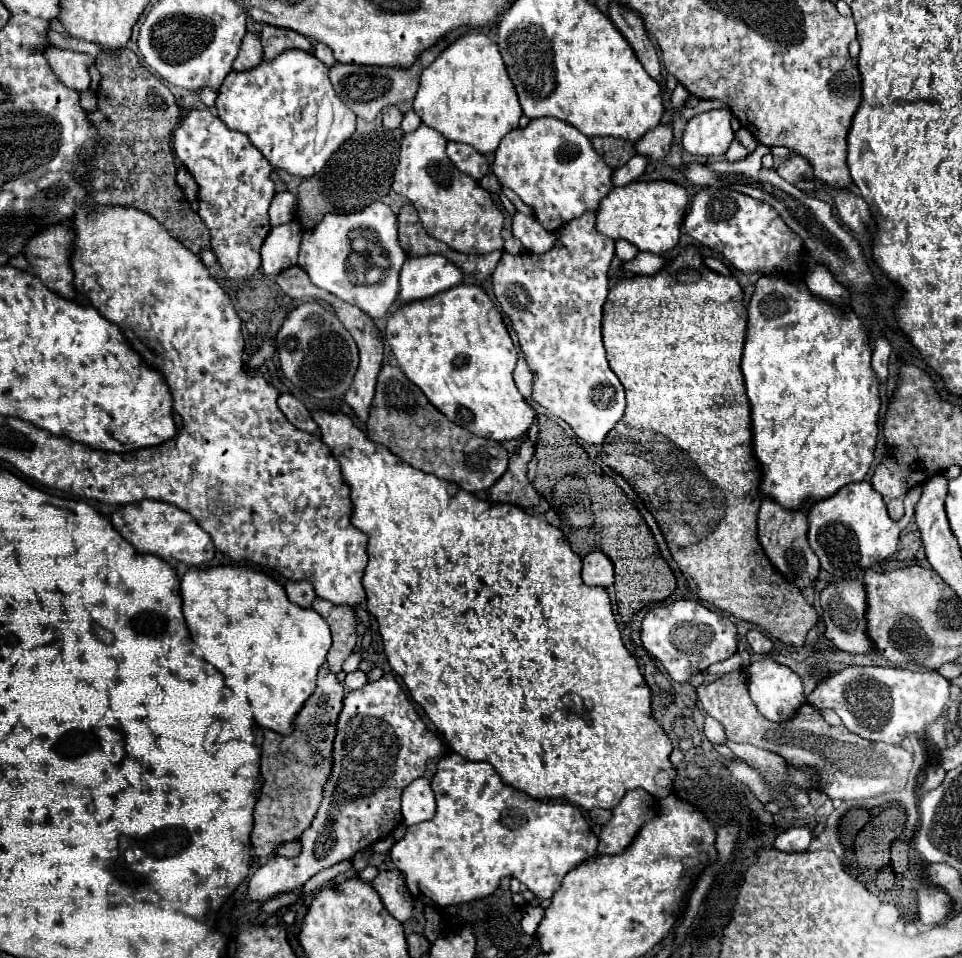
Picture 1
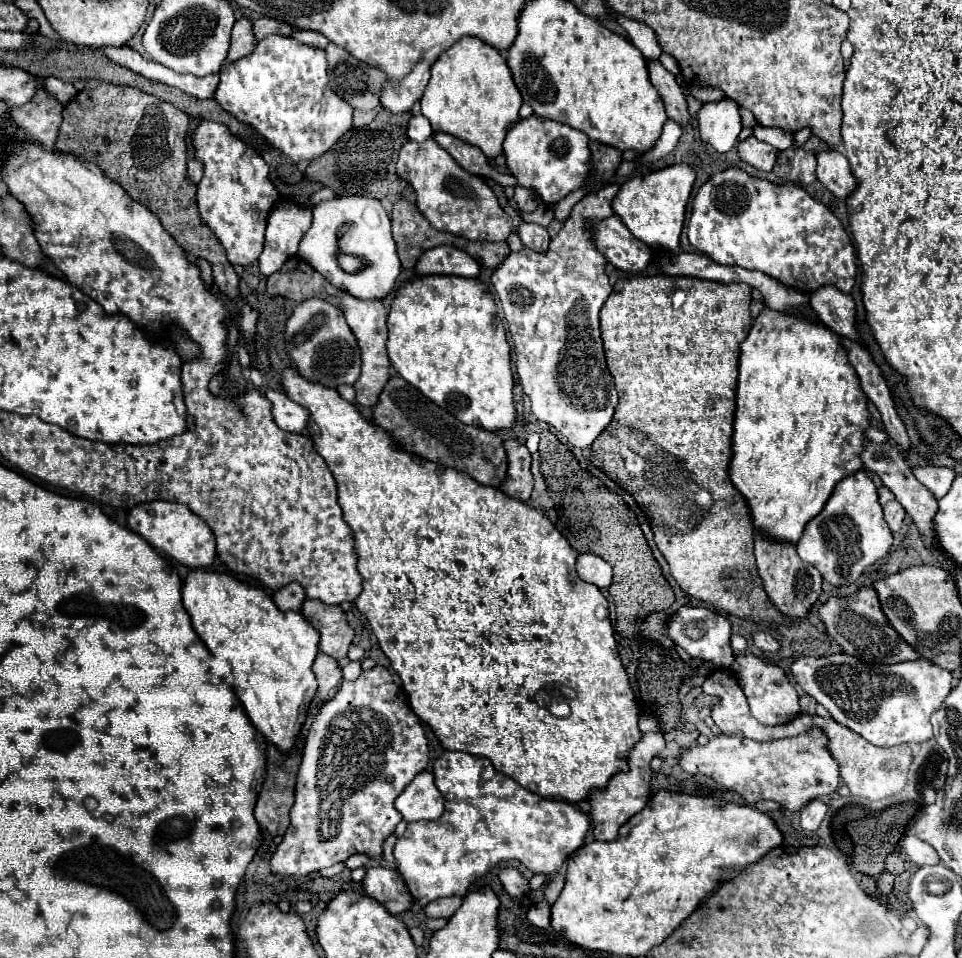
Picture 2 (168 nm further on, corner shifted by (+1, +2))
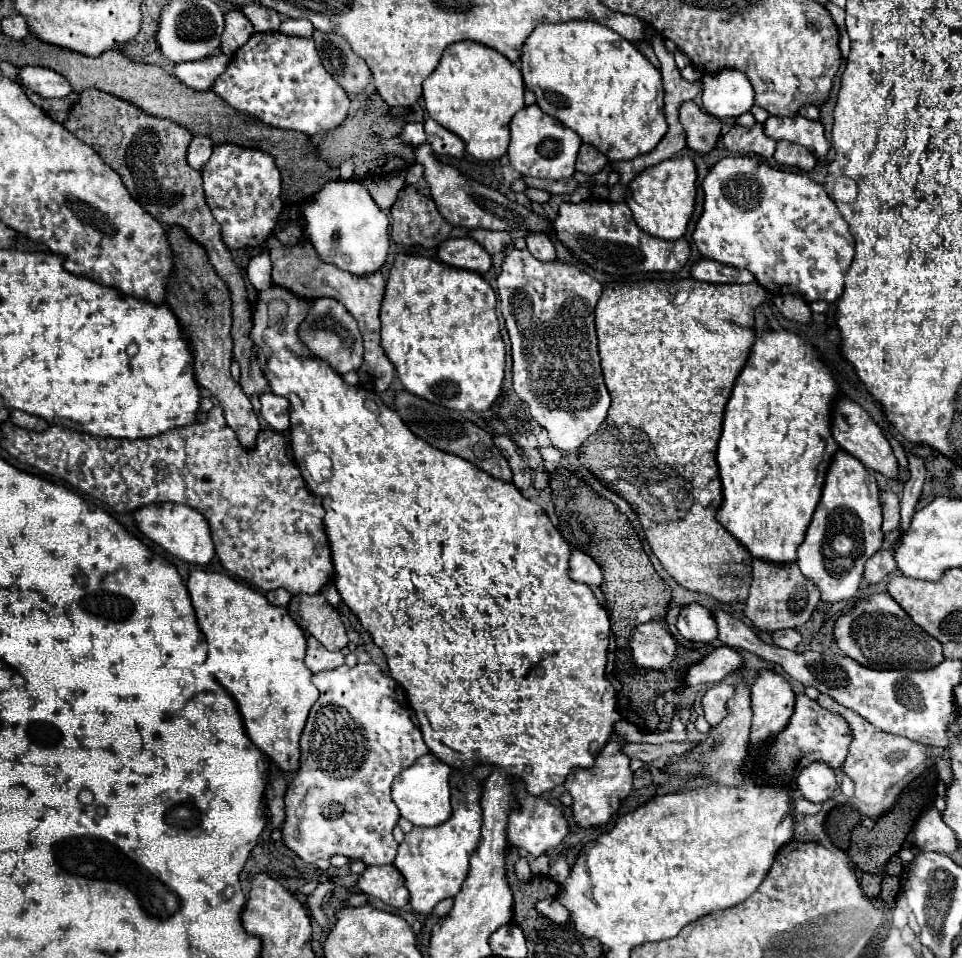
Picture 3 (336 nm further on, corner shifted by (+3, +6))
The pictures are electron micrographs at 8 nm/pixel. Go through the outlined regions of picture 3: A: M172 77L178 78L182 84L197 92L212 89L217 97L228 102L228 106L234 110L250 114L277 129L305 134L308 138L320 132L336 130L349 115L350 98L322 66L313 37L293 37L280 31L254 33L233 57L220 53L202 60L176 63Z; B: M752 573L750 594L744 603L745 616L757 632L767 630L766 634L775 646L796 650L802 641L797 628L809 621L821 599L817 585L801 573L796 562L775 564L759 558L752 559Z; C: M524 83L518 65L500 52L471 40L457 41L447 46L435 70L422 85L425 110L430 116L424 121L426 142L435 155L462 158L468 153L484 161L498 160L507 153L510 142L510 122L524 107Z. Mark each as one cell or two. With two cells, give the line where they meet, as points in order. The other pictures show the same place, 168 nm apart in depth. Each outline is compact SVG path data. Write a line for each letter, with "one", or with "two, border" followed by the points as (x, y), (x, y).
A: two, border (231, 57), (224, 70), (212, 83), (212, 88)
B: two, border (796, 629), (779, 628), (768, 635)
C: two, border (430, 116), (434, 121), (452, 131), (464, 143), (466, 152)

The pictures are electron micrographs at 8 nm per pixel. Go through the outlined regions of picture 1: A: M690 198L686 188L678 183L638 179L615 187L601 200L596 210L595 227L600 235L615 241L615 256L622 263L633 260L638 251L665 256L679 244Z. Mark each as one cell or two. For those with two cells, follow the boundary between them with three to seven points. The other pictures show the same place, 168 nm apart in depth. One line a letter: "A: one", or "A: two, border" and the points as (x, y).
A: two, border (615, 241), (625, 239), (639, 250)

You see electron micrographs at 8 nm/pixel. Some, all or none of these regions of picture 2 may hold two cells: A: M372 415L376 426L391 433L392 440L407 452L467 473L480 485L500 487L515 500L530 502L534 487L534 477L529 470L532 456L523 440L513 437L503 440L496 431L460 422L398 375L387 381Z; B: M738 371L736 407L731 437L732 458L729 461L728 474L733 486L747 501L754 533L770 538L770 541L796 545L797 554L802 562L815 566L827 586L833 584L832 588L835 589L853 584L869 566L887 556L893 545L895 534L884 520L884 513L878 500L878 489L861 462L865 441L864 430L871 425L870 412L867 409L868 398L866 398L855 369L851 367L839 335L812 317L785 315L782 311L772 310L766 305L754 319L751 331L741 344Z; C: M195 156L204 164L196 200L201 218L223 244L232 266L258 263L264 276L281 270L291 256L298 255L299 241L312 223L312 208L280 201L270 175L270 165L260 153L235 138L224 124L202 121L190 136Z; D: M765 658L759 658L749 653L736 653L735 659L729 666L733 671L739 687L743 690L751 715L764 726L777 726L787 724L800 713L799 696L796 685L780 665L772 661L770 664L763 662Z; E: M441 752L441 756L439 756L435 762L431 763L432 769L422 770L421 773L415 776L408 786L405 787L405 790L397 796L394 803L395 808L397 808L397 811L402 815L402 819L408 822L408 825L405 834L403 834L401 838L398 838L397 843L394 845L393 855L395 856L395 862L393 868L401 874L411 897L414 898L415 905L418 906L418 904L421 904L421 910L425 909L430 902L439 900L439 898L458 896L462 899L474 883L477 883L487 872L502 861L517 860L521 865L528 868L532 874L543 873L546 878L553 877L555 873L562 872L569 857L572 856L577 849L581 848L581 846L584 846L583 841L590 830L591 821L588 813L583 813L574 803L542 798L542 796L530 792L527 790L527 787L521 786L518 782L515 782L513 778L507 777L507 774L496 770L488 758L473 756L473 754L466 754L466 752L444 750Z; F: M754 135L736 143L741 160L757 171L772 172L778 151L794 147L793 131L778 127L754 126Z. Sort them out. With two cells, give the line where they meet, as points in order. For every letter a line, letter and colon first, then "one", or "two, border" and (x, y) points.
A: two, border (504, 440), (503, 447), (507, 468), (506, 475), (500, 486)
B: two, border (862, 467), (843, 477), (834, 486), (822, 508), (804, 526), (796, 544)
C: two, border (279, 199), (273, 205), (266, 218), (263, 247), (257, 261)
D: one
E: two, border (432, 769), (434, 785), (443, 796), (444, 809), (436, 819), (408, 823)
F: two, border (753, 135), (765, 141), (777, 151)

